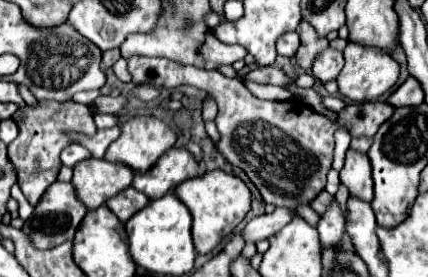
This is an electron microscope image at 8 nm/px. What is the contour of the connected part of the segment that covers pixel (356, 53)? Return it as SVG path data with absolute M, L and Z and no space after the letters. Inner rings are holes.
M348 41L344 49L344 59L346 59L346 65L342 73L338 75L336 83L338 83L340 93L352 101L358 101L358 103L372 101L384 95L398 81L398 63L378 47L366 47L366 45Z

